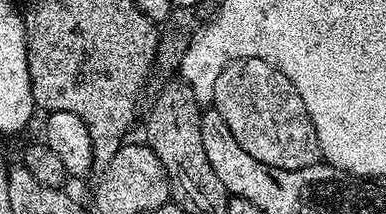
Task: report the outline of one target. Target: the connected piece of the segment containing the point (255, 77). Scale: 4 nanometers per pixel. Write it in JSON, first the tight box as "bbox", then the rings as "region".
{"bbox":[213,59,319,171],"region":[[[231,59],[214,82],[213,99],[213,108],[224,118],[232,137],[250,157],[289,171],[319,162],[319,138],[300,93],[292,81],[266,59]]]}

